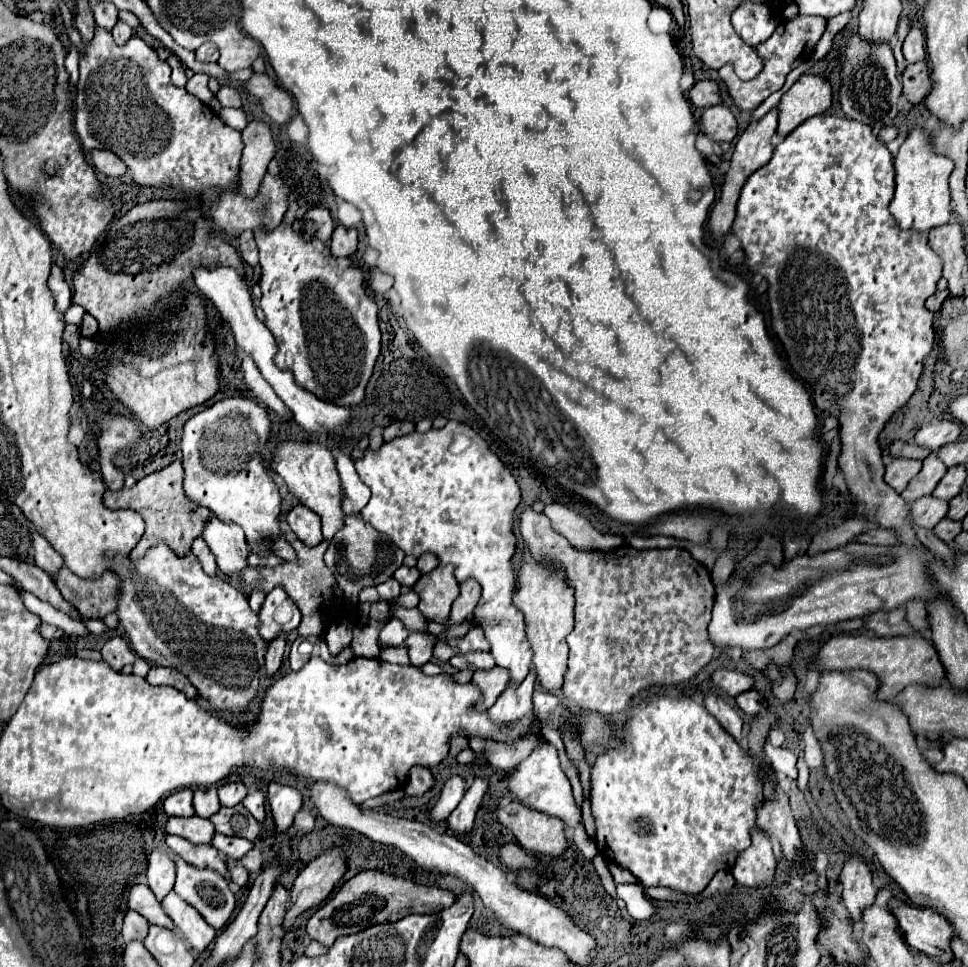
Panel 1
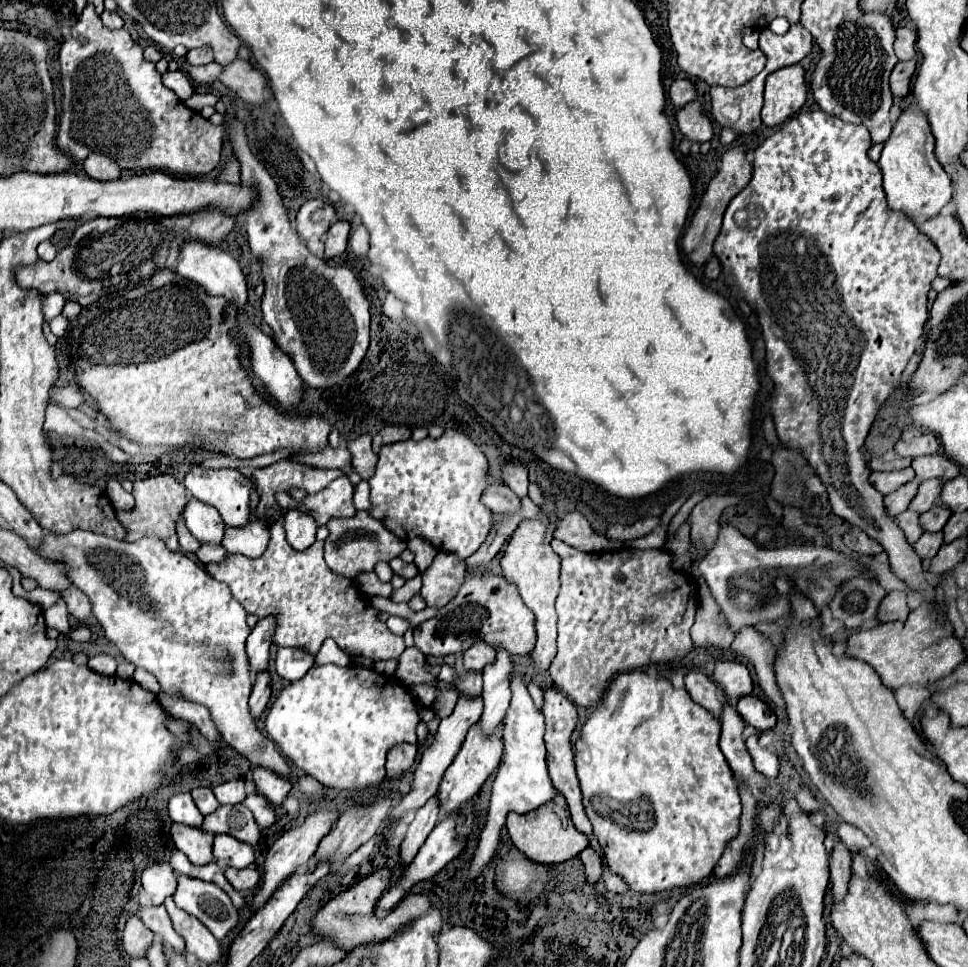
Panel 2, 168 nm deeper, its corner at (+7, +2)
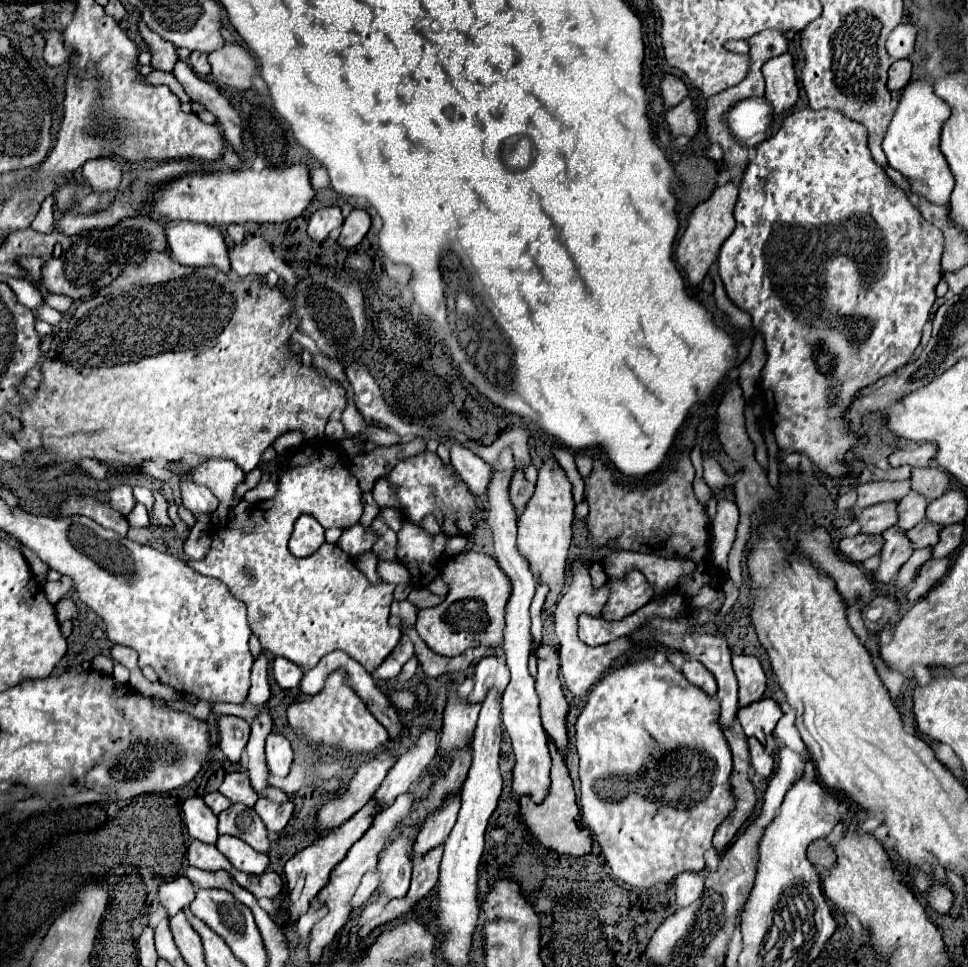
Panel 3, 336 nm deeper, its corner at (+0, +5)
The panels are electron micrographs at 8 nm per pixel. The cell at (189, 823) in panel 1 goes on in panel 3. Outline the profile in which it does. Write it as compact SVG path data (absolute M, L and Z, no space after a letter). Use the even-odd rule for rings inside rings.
M192 840L188 846L188 862L200 870L230 870L230 862L216 850L214 844Z

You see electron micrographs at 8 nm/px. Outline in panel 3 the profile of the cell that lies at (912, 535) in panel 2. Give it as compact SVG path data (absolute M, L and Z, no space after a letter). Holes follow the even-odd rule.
M898 526L888 528L882 536L886 542L884 542L884 550L880 552L882 562L880 562L878 570L874 572L874 578L876 578L876 582L888 584L892 578L896 578L902 564L912 556L914 544L906 536L906 532L900 530Z

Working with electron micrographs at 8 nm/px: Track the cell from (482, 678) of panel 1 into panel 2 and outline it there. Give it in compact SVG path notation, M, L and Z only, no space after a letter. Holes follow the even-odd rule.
M459 697L455 711L453 711L447 719L443 719L443 721L439 723L439 729L437 729L437 733L435 733L435 737L433 737L433 743L429 745L429 749L423 751L421 761L419 761L419 765L417 765L417 769L415 769L415 777L413 777L413 783L411 783L411 791L409 791L407 795L403 795L403 797L395 803L395 807L389 811L389 817L385 819L387 825L401 821L401 819L405 817L405 811L415 811L415 809L423 807L423 805L437 793L443 773L445 773L447 767L453 763L455 755L459 753L459 749L461 749L461 745L463 745L463 741L465 741L467 731L471 729L471 725L475 725L475 723L479 721L479 717L481 717L481 697L475 697L475 699Z

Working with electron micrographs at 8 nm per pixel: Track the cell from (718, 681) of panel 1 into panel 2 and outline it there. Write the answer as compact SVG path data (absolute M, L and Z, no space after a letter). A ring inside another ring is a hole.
M717 661L713 681L723 687L729 699L739 699L751 695L753 681L749 669L739 661Z

